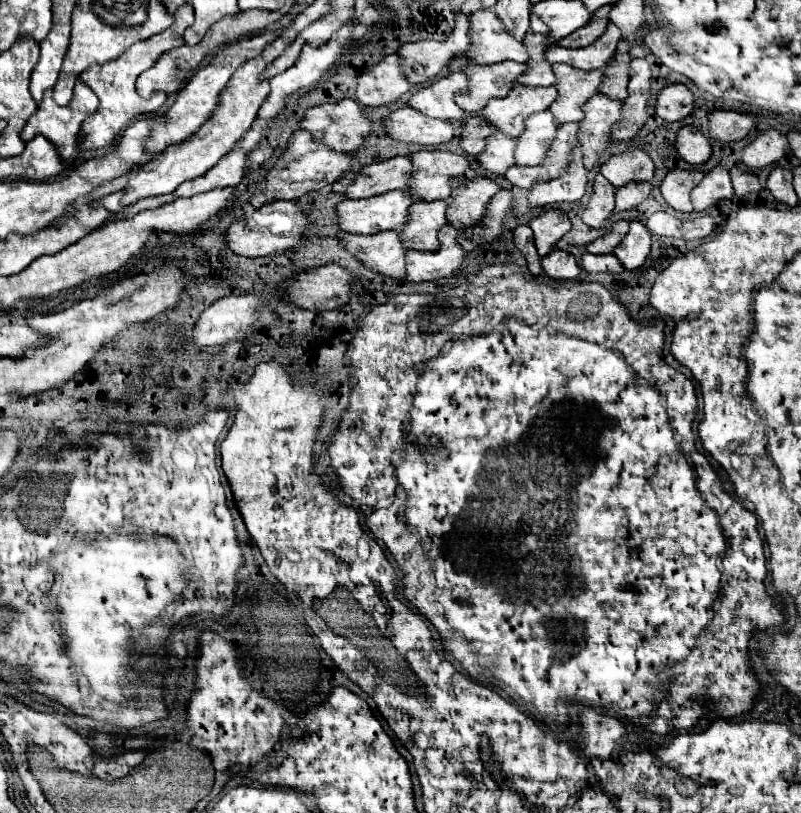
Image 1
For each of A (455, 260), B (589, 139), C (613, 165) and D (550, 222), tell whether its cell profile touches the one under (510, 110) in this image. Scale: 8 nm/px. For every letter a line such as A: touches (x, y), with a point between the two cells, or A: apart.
A: apart
B: apart
C: apart
D: apart

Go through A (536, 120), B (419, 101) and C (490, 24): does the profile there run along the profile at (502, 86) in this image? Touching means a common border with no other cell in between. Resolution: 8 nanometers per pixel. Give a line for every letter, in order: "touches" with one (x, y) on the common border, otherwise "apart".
A: apart
B: touches (462, 92)
C: touches (497, 62)

